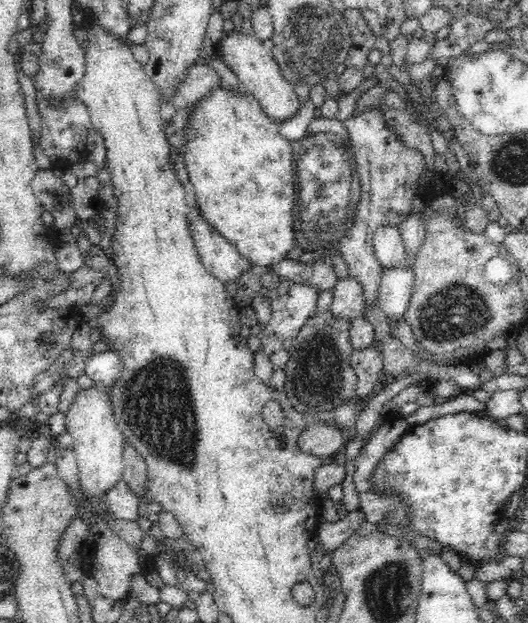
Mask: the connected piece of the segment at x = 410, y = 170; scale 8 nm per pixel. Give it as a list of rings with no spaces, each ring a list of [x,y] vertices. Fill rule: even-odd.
[[[371,107],[371,109],[365,109],[365,111],[353,115],[353,117],[349,116],[349,119],[345,119],[342,122],[348,131],[347,149],[353,149],[353,157],[355,157],[355,165],[352,169],[357,169],[357,173],[354,175],[360,179],[361,199],[357,203],[357,213],[353,217],[351,229],[338,240],[339,247],[337,247],[337,252],[343,256],[345,262],[349,265],[349,274],[351,275],[348,277],[357,279],[360,286],[363,287],[363,307],[371,304],[374,300],[377,300],[378,306],[380,306],[379,287],[384,269],[381,268],[374,251],[374,236],[379,228],[400,225],[412,212],[411,201],[417,195],[415,189],[417,189],[420,176],[425,170],[425,162],[423,162],[425,157],[419,150],[411,149],[411,146],[407,146],[401,140],[401,134],[395,129],[390,129],[390,124],[386,120],[385,109],[381,111],[379,107]]]

